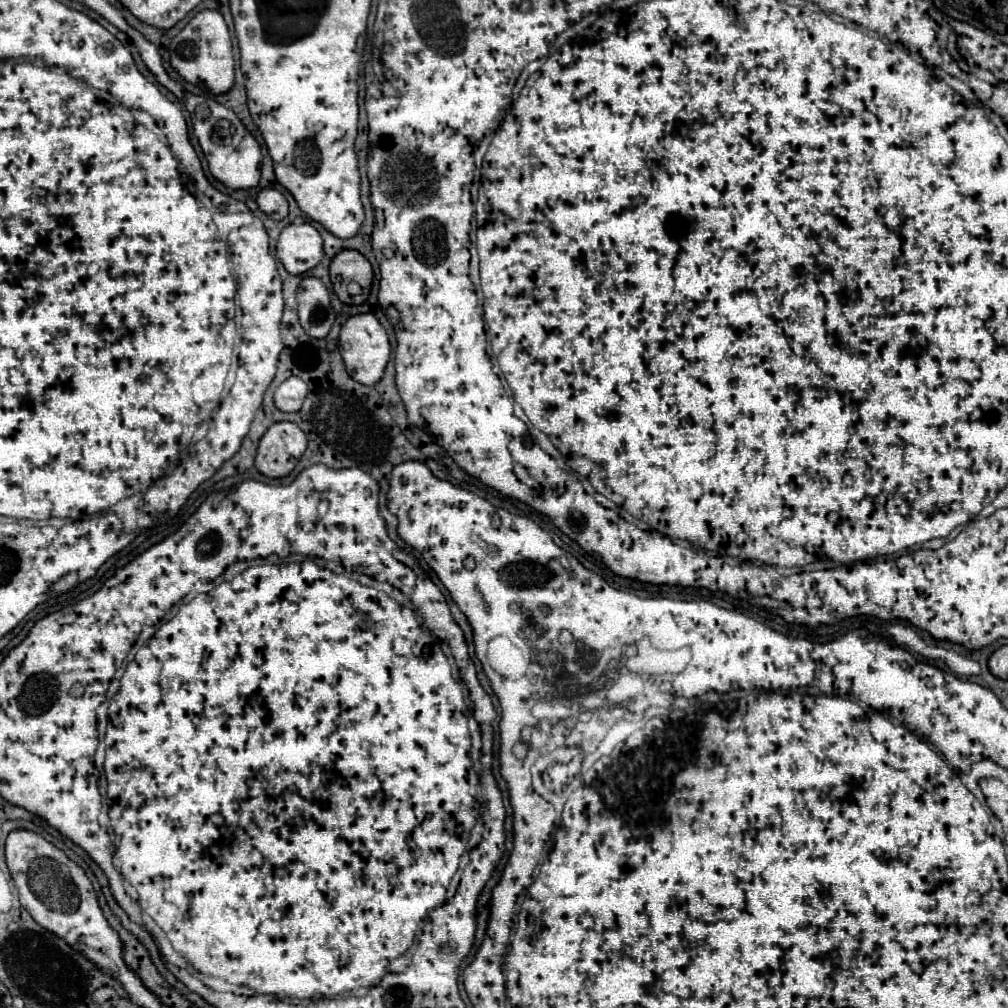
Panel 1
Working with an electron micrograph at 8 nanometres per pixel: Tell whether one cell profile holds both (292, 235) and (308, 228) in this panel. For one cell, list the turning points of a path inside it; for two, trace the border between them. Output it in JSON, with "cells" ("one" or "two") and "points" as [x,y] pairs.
{"cells":"one","points":[[292,231]]}

